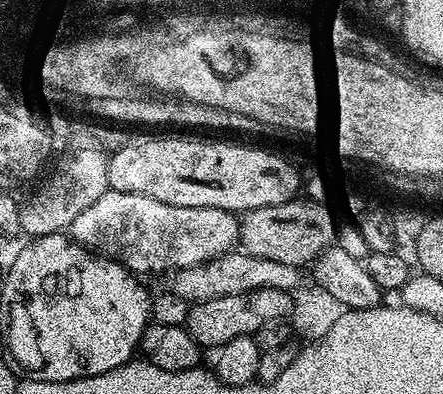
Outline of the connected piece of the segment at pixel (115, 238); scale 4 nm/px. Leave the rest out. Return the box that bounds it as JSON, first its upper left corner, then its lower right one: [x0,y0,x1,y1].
[73,190,239,274]

